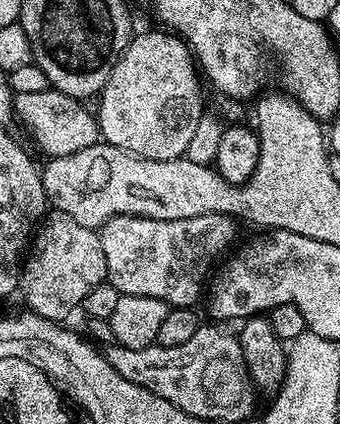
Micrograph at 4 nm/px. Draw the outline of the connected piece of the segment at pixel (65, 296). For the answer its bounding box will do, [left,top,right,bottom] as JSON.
[19,211,106,322]

